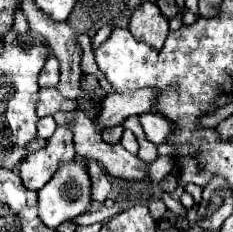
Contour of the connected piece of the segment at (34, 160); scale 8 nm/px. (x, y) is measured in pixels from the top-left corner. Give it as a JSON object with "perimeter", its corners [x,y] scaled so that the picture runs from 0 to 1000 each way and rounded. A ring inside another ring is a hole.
{"perimeter":[[[240,552],[240,569],[206,595],[197,629],[163,655],[129,655],[86,707],[86,767],[112,810],[172,819],[232,741],[326,681],[309,569],[292,552]]]}

